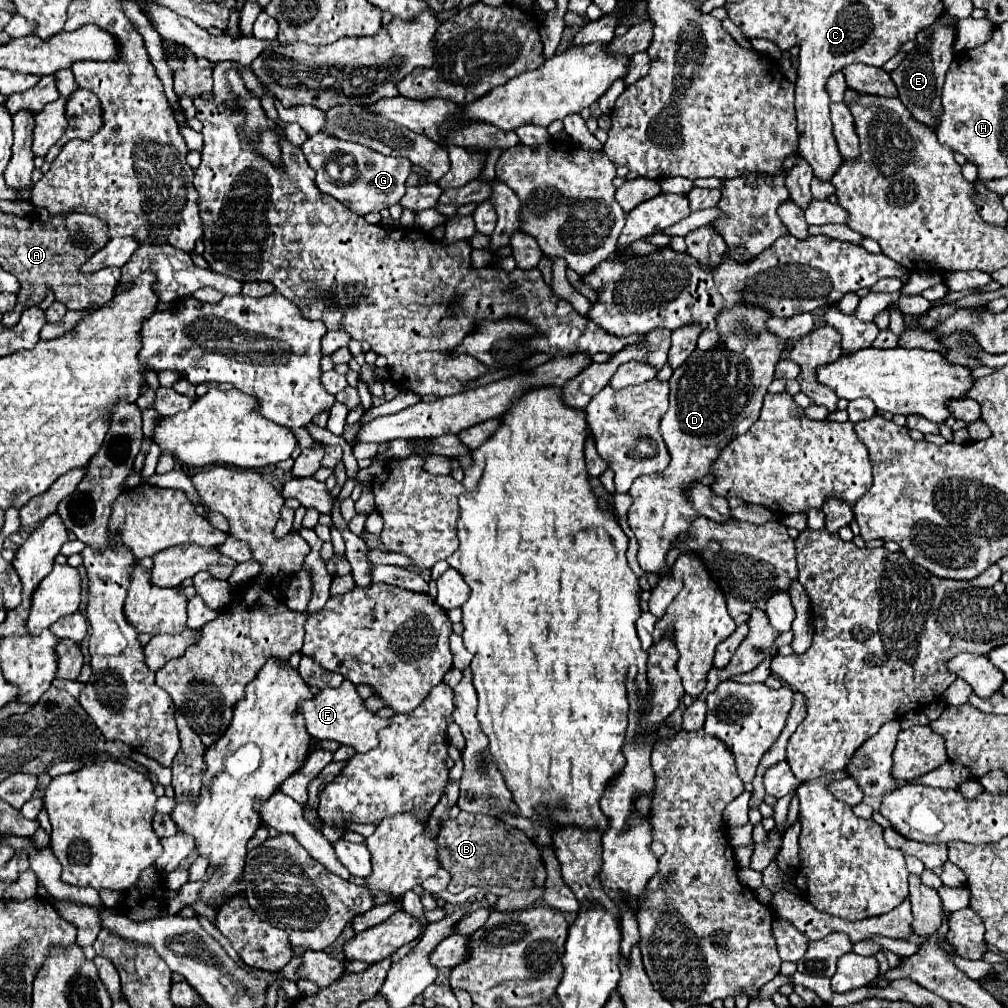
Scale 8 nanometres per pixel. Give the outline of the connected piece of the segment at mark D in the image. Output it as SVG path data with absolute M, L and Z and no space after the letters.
M738 305L738 309L722 311L716 319L716 329L702 331L696 349L692 355L674 369L670 377L670 409L666 417L660 423L660 435L664 437L668 451L672 455L670 465L658 473L658 475L644 475L634 481L628 495L634 499L630 511L628 511L628 525L632 527L636 539L638 539L638 563L644 571L660 573L664 571L664 557L670 549L672 539L676 539L682 531L688 529L688 525L698 517L690 501L686 499L686 489L692 481L698 477L704 477L708 473L710 463L718 457L718 451L724 449L734 437L746 433L760 417L760 409L766 397L766 389L774 379L774 367L780 359L782 349L786 347L784 339L774 337L764 321L768 319L768 313L764 309L756 307L744 307Z

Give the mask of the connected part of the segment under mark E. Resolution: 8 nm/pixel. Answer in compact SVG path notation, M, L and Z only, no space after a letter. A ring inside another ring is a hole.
M944 13L938 21L934 21L934 25L918 31L916 47L906 53L904 61L894 71L890 71L890 77L898 89L902 103L910 109L910 113L918 121L922 121L924 125L930 125L932 129L938 121L938 113L942 111L940 93L942 93L942 85L944 85L944 75L954 59L956 29L950 29L948 21L950 21L950 15Z

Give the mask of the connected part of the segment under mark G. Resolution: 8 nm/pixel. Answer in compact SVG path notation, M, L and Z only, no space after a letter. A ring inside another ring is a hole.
M318 133L306 139L302 153L308 165L316 171L316 185L322 193L332 195L358 215L380 211L398 203L406 193L406 179L412 173L412 163L404 157L386 157L366 145L342 141L328 133Z

